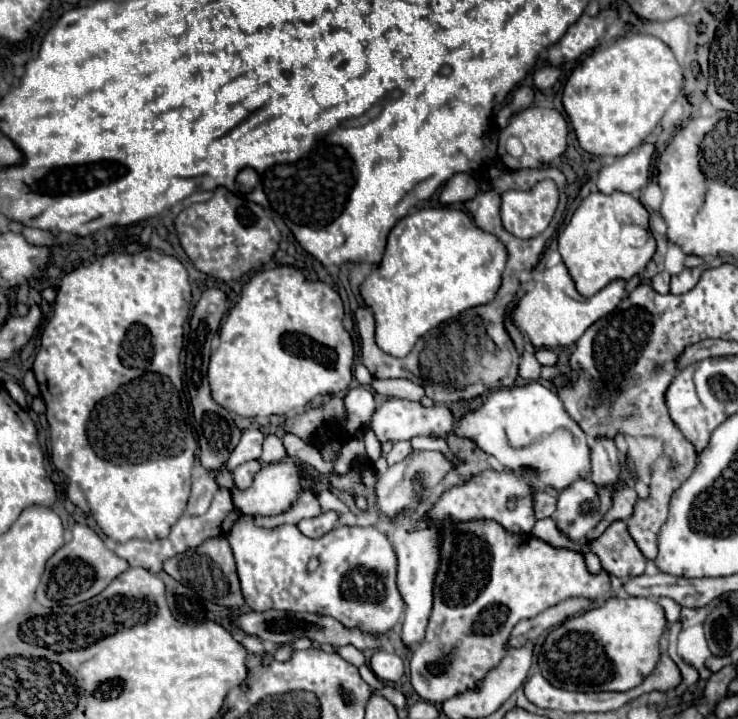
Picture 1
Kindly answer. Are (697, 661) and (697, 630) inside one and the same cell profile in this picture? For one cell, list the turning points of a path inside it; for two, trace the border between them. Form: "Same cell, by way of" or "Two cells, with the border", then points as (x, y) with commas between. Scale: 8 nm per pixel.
Same cell, by way of (699, 646)

